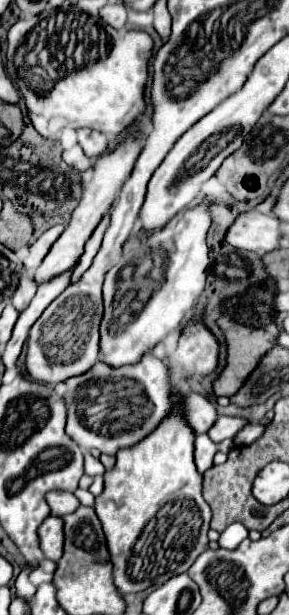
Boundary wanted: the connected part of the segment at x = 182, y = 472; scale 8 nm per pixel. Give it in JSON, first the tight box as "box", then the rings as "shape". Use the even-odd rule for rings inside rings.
{"box":[95,415,211,595],"shape":[[[169,415],[151,435],[147,435],[135,447],[117,453],[115,467],[105,471],[103,493],[95,497],[95,511],[101,521],[107,549],[113,563],[115,585],[121,595],[145,591],[149,587],[159,587],[167,579],[185,573],[193,561],[207,549],[207,531],[211,521],[211,509],[201,495],[203,477],[197,473],[193,461],[193,439],[195,433],[187,427],[181,415]],[[199,541],[199,553],[191,553]]]}

